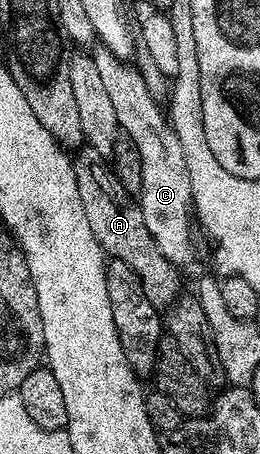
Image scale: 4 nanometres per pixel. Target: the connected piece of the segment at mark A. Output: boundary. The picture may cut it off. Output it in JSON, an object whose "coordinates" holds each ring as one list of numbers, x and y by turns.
{"coordinates":[[82,144,72,154,71,160,75,179,79,183,79,199,83,199,83,211,87,211,87,223,91,223,91,231,97,242,112,260,127,263,127,267,135,271,141,284,139,292,151,304,158,307,172,306,178,300,177,292,181,289,178,266,172,265,155,245,155,239,151,239,147,223,143,223,143,211,134,194,122,187,110,162,99,155,95,147]]}

